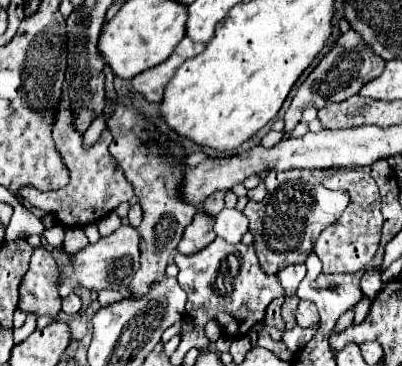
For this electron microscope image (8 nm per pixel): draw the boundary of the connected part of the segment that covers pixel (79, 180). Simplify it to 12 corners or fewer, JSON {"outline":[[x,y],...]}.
{"outline":[[64,93],[52,139],[70,171],[64,189],[18,196],[64,227],[86,227],[130,201],[132,183],[102,131],[84,147]]}

